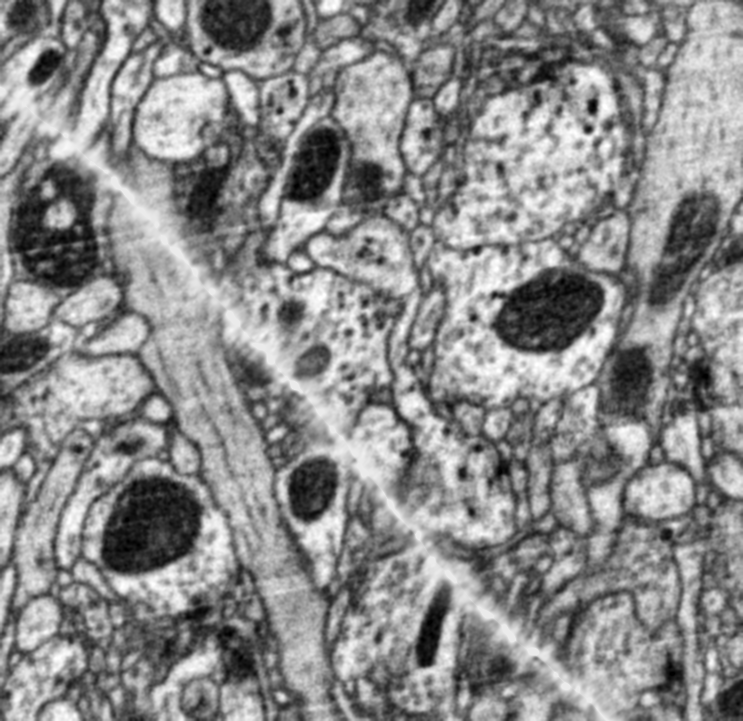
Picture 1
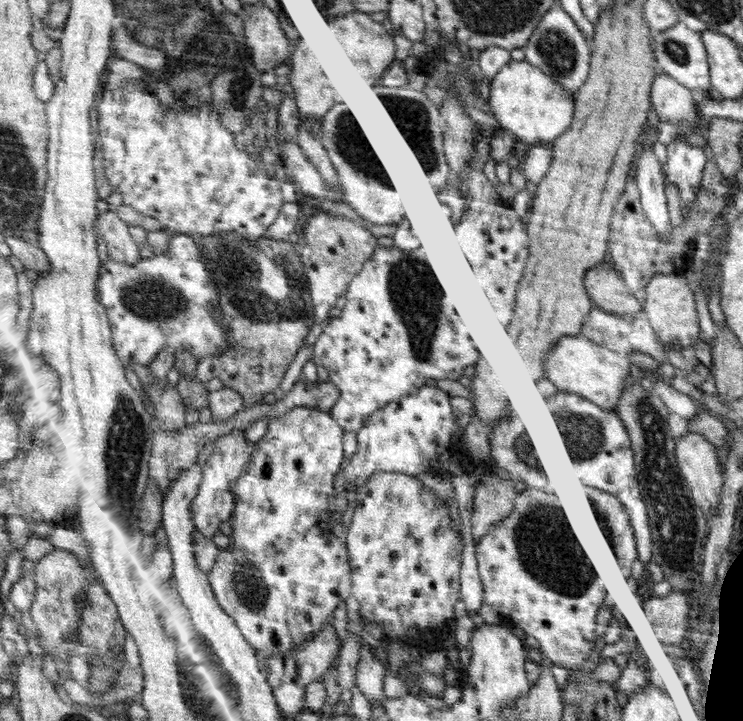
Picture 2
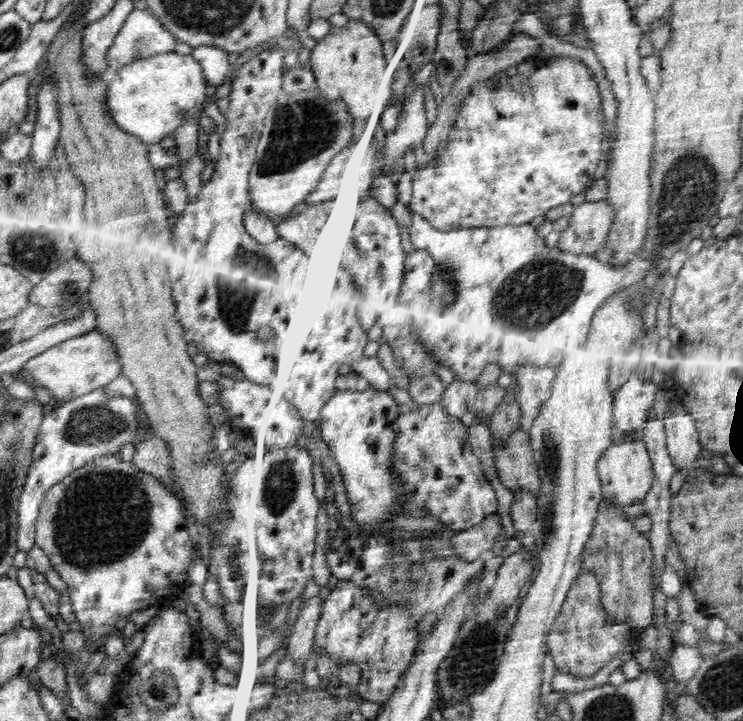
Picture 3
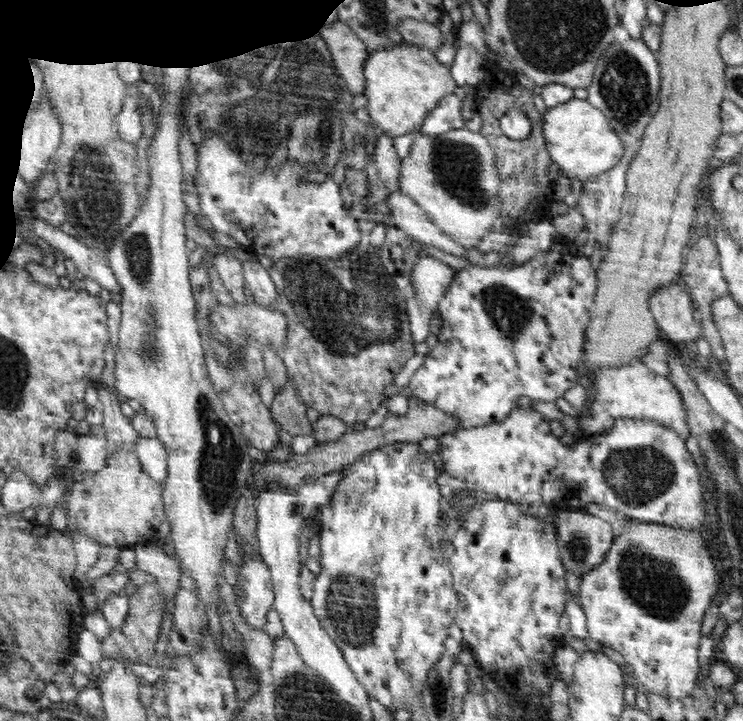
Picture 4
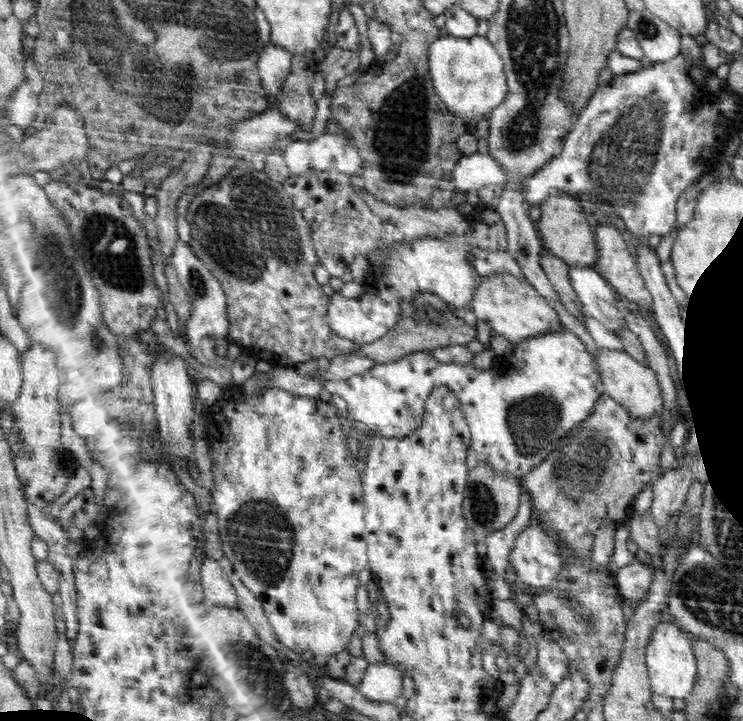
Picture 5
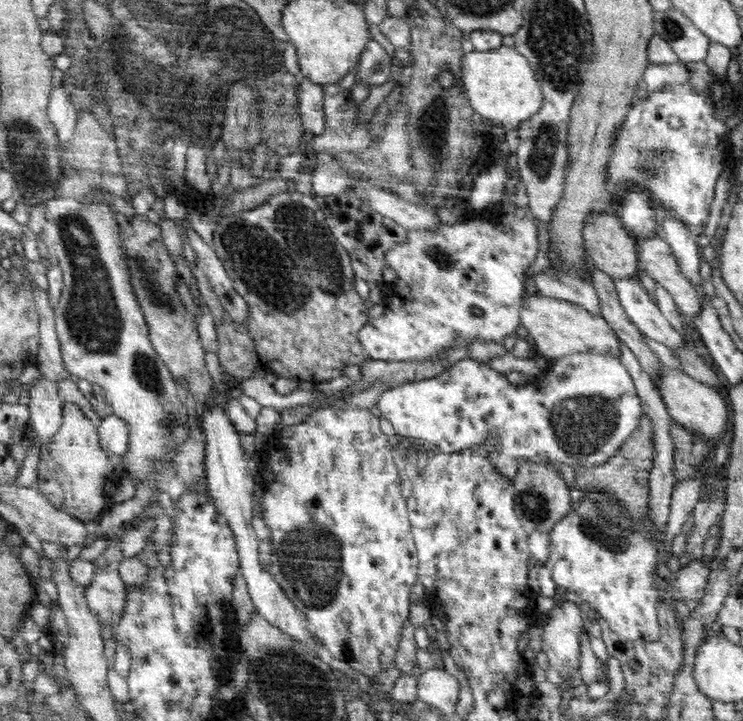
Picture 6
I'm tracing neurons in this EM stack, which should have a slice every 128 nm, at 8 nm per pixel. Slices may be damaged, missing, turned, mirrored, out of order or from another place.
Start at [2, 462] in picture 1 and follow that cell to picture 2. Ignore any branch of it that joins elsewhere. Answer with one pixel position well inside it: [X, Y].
[680, 404]

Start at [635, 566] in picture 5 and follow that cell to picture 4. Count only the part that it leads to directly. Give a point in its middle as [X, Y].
[739, 645]

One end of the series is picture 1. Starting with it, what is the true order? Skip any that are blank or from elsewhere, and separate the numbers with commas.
1, 3, 2, 4, 6, 5

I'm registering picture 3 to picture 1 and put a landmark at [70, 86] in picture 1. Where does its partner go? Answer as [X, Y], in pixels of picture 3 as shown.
[29, 59]

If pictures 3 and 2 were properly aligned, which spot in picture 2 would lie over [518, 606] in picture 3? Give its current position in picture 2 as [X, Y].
[166, 628]

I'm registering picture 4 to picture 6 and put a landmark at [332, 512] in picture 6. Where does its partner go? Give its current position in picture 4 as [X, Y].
[376, 551]

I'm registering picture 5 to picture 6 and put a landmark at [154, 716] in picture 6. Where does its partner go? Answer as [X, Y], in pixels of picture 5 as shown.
[102, 699]

